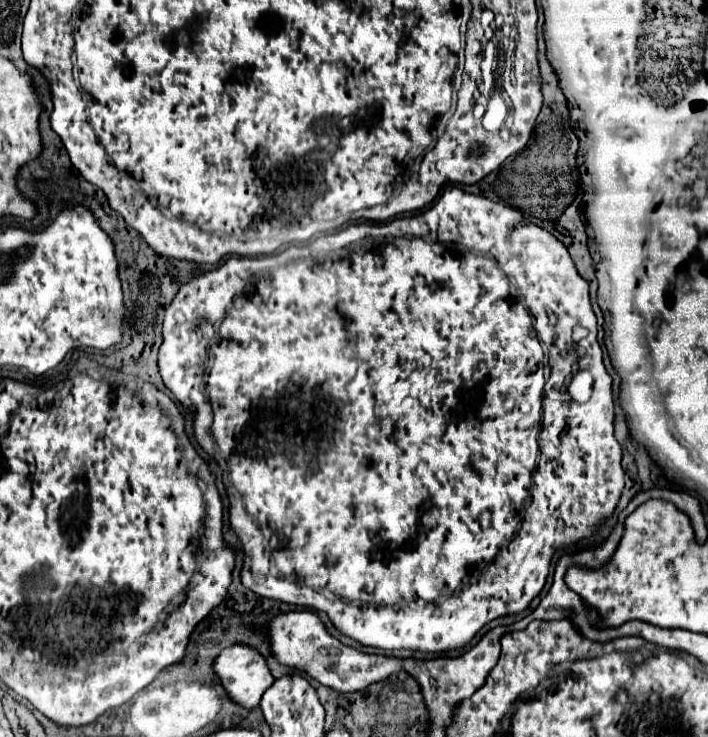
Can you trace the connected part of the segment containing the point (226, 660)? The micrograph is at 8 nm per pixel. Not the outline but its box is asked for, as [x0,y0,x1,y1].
[213,645,275,709]

